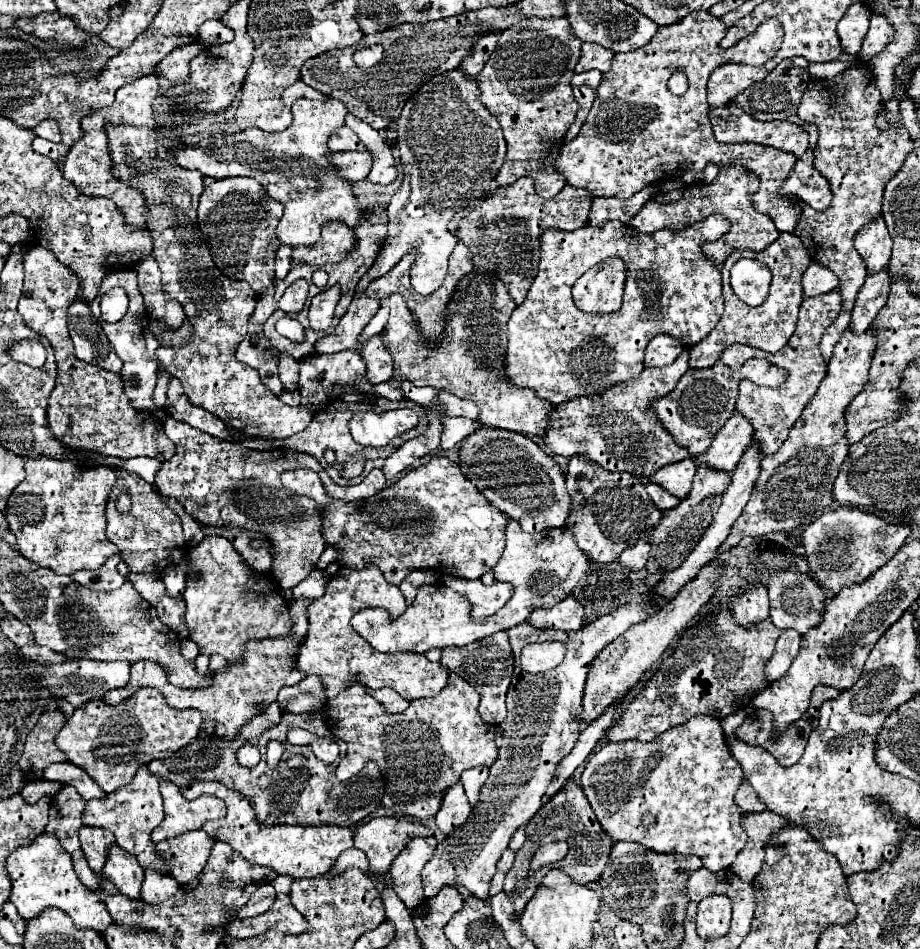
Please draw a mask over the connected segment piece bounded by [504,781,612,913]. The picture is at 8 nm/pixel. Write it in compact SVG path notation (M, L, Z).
M568 781L548 803L544 803L538 813L530 819L530 823L524 827L526 829L526 843L524 847L516 853L516 863L512 867L512 871L506 875L506 881L504 881L504 891L510 893L512 889L516 889L518 881L522 881L526 877L526 849L538 849L550 841L566 841L568 843L568 855L558 861L558 863L550 863L550 865L544 865L540 869L534 871L534 875L530 877L530 883L526 885L526 889L520 893L520 895L514 895L514 905L516 905L516 911L522 913L524 911L524 905L532 899L534 891L538 889L542 877L550 871L550 869L562 869L566 875L574 877L576 883L580 885L588 885L592 881L596 881L600 877L600 873L604 871L606 863L608 863L608 855L610 855L610 849L612 849L612 841L610 837L602 831L602 827L598 825L594 813L592 813L592 807L590 803L586 801L584 797L584 791L580 789L580 785L576 785L574 781Z

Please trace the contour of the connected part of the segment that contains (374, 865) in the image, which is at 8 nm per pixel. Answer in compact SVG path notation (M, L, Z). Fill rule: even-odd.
M374 817L368 823L362 823L354 831L354 847L364 851L370 869L376 873L386 873L390 869L390 861L406 847L408 839L416 835L434 835L432 829L396 817Z

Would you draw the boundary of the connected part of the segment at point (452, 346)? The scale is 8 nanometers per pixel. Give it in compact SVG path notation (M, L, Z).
M474 269L466 275L452 303L448 305L448 325L446 337L440 347L430 347L418 335L418 325L410 315L402 295L390 295L390 317L386 329L382 331L384 345L394 359L394 373L400 373L406 381L416 387L436 387L448 393L470 399L480 407L478 421L488 427L502 427L508 431L518 431L524 435L542 435L548 427L548 415L554 409L548 401L540 401L532 389L514 387L504 373L504 353L506 353L506 323L514 311L516 303L508 295L504 283L494 277L494 273Z

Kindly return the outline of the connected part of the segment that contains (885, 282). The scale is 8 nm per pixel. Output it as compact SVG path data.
M886 271L866 277L866 283L858 293L856 307L852 311L852 323L850 323L852 333L868 331L878 311L886 305L888 293L890 293L890 275Z

